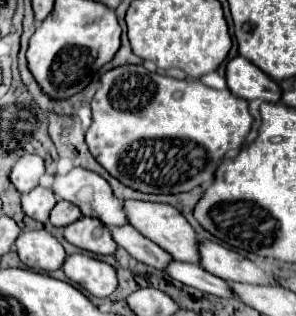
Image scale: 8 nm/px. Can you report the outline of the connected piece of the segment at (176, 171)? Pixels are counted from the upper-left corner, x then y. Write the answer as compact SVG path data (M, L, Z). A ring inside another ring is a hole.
M121 65L121 67L115 67L107 73L101 75L101 87L97 89L95 97L91 99L91 111L93 111L93 123L91 127L87 129L87 147L91 151L91 155L115 177L119 179L123 185L131 187L131 189L137 189L137 191L143 191L143 193L183 193L183 191L191 191L207 181L213 179L213 173L217 169L217 165L221 163L221 159L225 157L225 153L229 149L239 149L245 135L249 133L251 129L251 123L253 123L253 117L247 109L247 101L241 99L241 97L235 97L229 89L223 89L223 91L217 91L217 89L211 89L207 85L203 85L201 81L181 81L181 79L173 79L169 75L159 75L159 73L153 73L153 71L147 71L143 65Z

